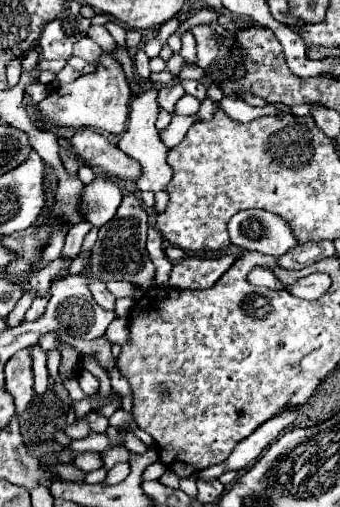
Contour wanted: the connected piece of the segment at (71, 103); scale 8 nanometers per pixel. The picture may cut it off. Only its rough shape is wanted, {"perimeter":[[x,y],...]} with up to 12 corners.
{"perimeter":[[115,51],[49,93],[39,113],[55,127],[123,133],[131,87]]}

